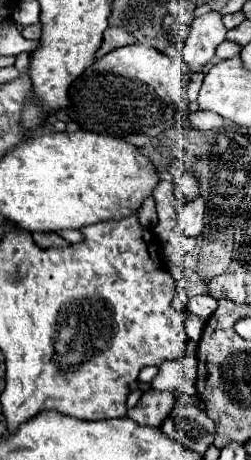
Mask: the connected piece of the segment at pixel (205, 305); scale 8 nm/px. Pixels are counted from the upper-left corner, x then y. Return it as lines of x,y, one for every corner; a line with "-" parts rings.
195,295
195,297
189,299
189,311
199,315
205,321
213,315
215,309
217,309
217,301
211,299
209,295

